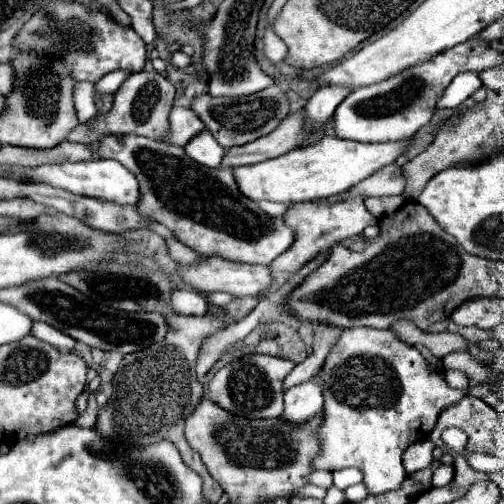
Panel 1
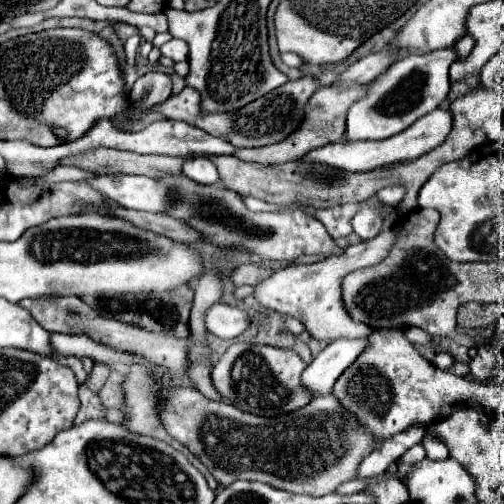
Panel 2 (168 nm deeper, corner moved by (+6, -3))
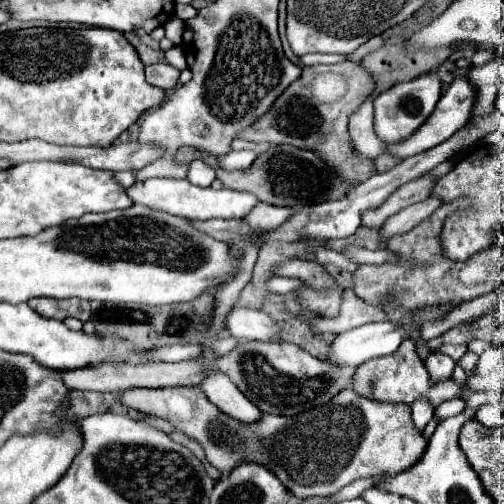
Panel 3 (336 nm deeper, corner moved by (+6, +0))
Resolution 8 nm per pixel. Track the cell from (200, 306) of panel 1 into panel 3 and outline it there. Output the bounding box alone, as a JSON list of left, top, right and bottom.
[226,307,278,341]

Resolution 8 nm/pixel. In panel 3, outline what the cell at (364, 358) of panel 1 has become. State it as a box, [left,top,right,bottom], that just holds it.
[352,339,462,409]

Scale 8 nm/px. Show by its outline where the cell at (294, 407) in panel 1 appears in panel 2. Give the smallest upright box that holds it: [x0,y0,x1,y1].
[302,338,368,396]

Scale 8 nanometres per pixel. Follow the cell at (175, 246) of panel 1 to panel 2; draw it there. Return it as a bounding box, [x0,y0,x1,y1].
[230,264,272,286]

